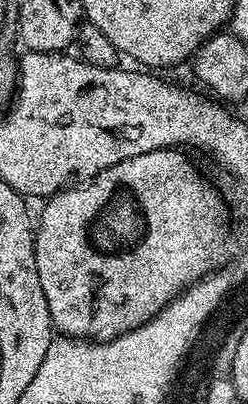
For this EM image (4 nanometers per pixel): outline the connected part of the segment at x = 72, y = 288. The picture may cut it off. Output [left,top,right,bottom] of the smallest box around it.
[35,148,229,343]

